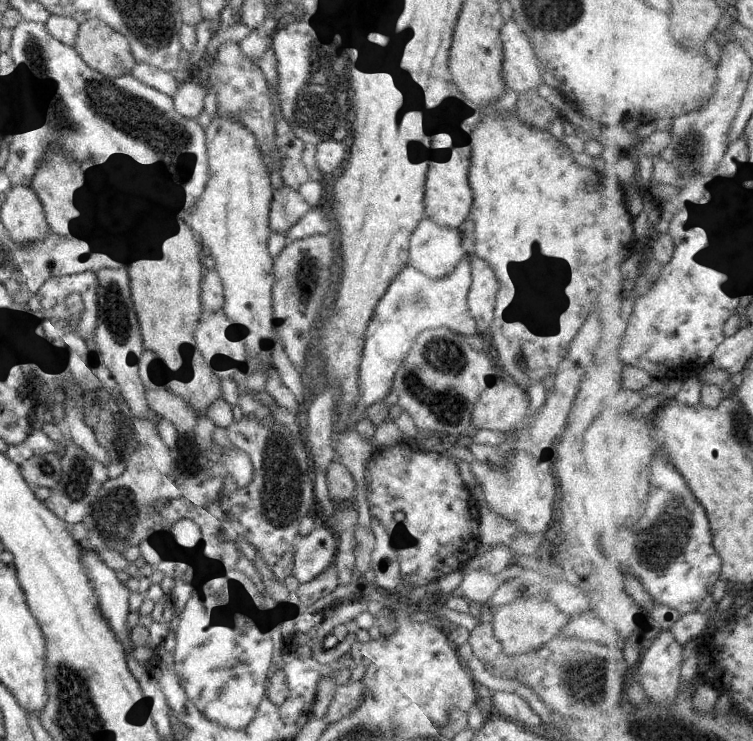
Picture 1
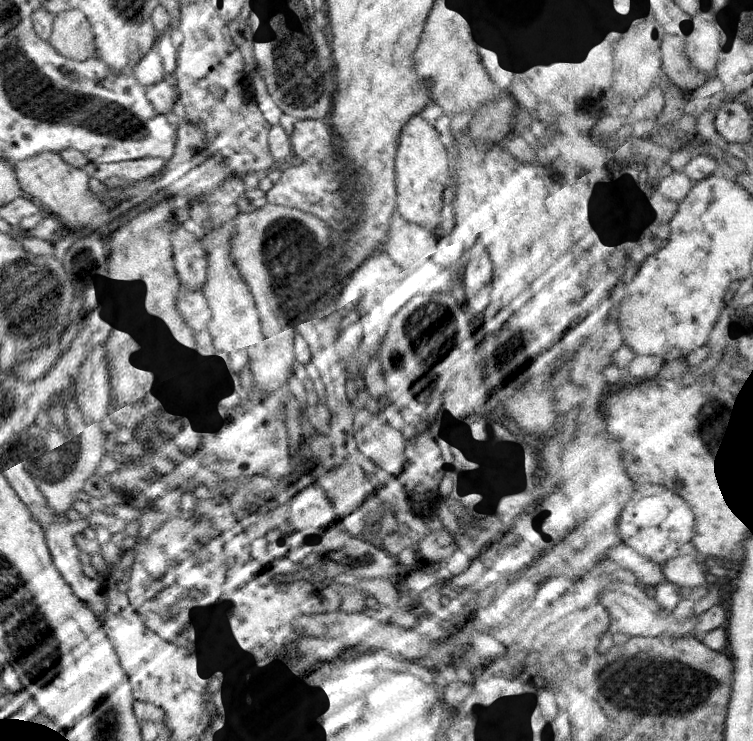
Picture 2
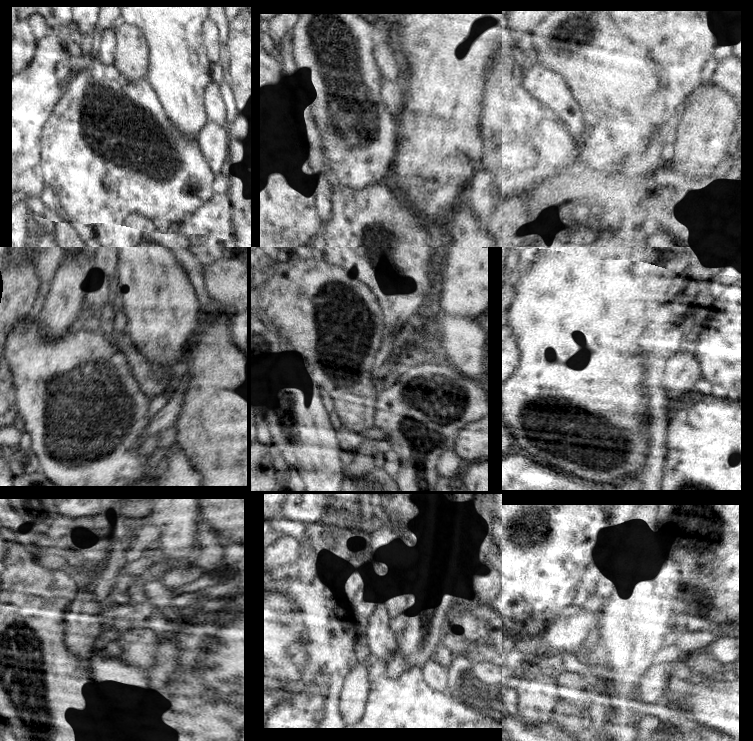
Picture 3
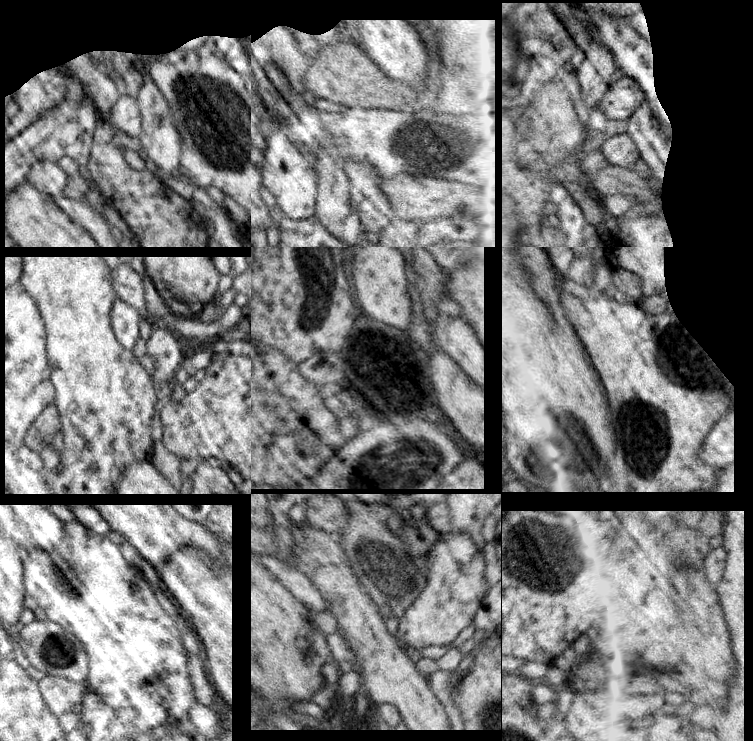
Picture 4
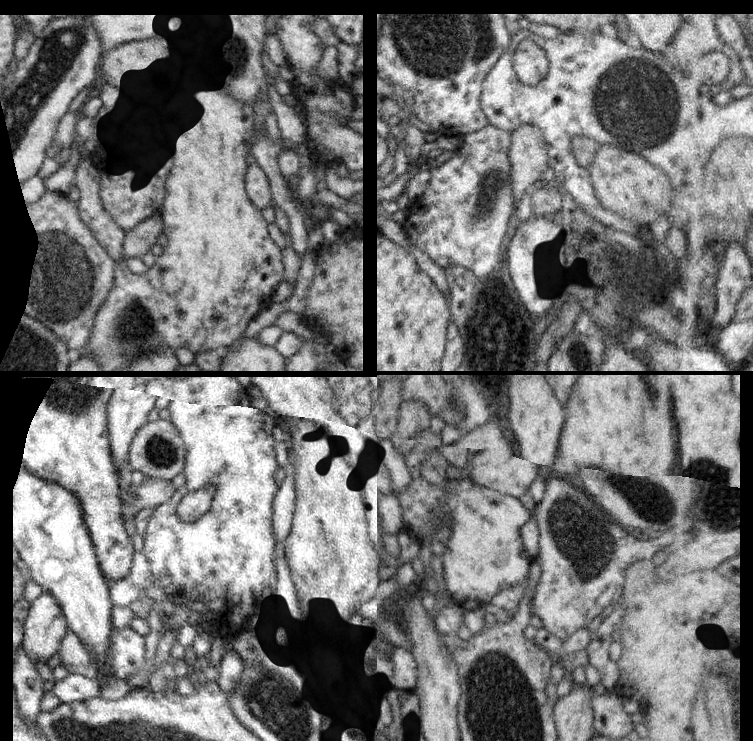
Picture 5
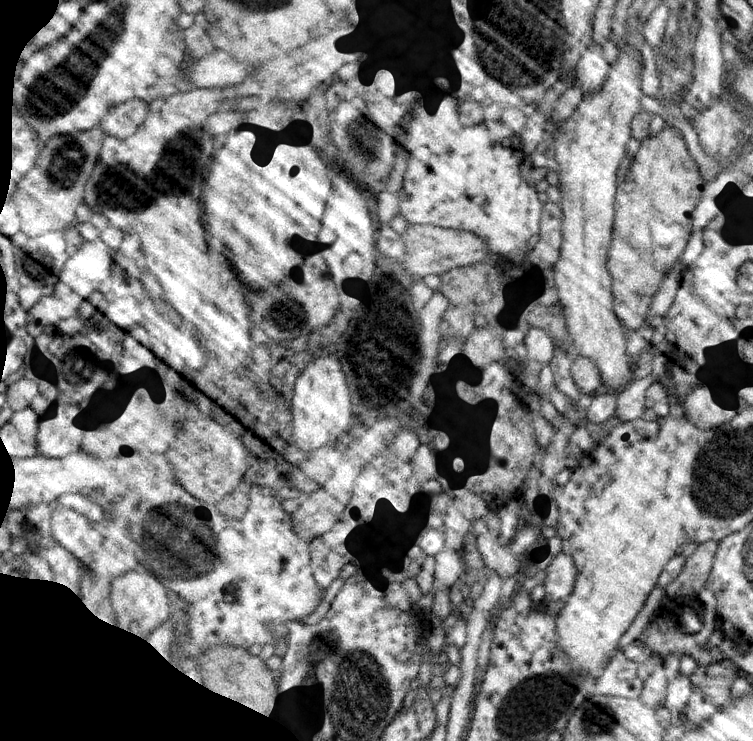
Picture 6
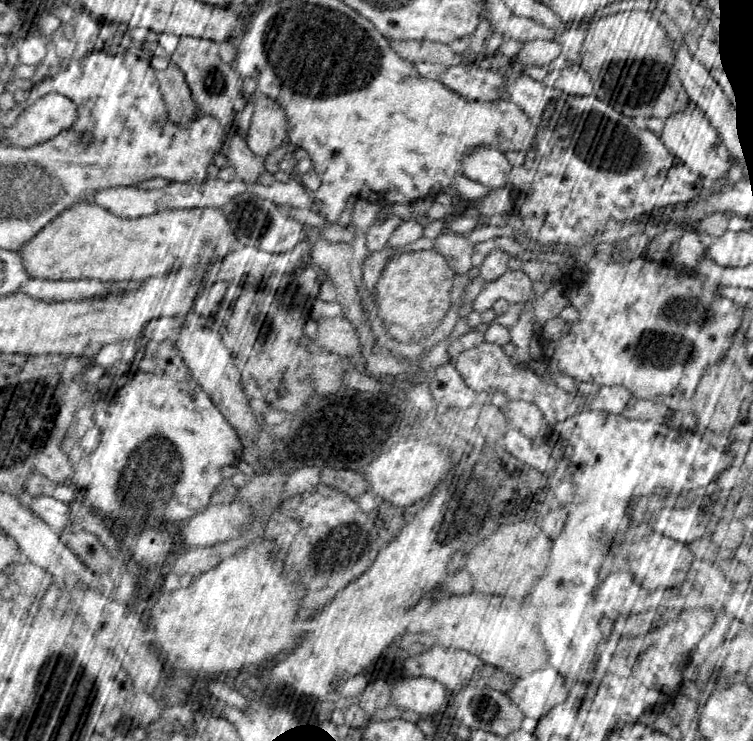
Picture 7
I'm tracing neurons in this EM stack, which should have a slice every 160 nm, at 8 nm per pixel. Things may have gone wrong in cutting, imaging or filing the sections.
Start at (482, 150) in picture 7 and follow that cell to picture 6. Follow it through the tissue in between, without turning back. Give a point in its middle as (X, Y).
(559, 581)

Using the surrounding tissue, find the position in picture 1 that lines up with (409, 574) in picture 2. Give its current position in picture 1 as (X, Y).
(426, 613)

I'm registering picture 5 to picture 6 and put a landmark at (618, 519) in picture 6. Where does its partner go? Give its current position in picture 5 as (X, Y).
(221, 264)

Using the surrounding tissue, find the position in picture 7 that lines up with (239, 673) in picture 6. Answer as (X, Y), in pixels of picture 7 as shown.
(707, 437)

